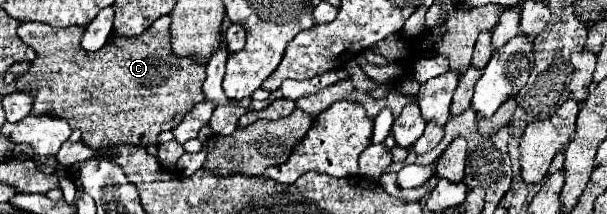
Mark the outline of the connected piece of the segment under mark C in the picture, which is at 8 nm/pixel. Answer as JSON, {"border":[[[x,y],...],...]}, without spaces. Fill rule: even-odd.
{"border":[[[170,17],[156,19],[142,35],[138,37],[120,37],[110,35],[106,47],[96,53],[82,49],[81,38],[86,26],[70,26],[56,29],[46,23],[22,23],[18,27],[18,37],[36,51],[36,59],[26,75],[22,75],[16,85],[20,91],[34,93],[34,111],[32,115],[52,115],[62,117],[70,123],[72,129],[82,131],[82,143],[92,149],[118,147],[118,145],[158,145],[162,131],[174,129],[186,113],[200,101],[204,101],[202,83],[206,79],[206,65],[198,63],[192,57],[176,57],[170,47]]]}

